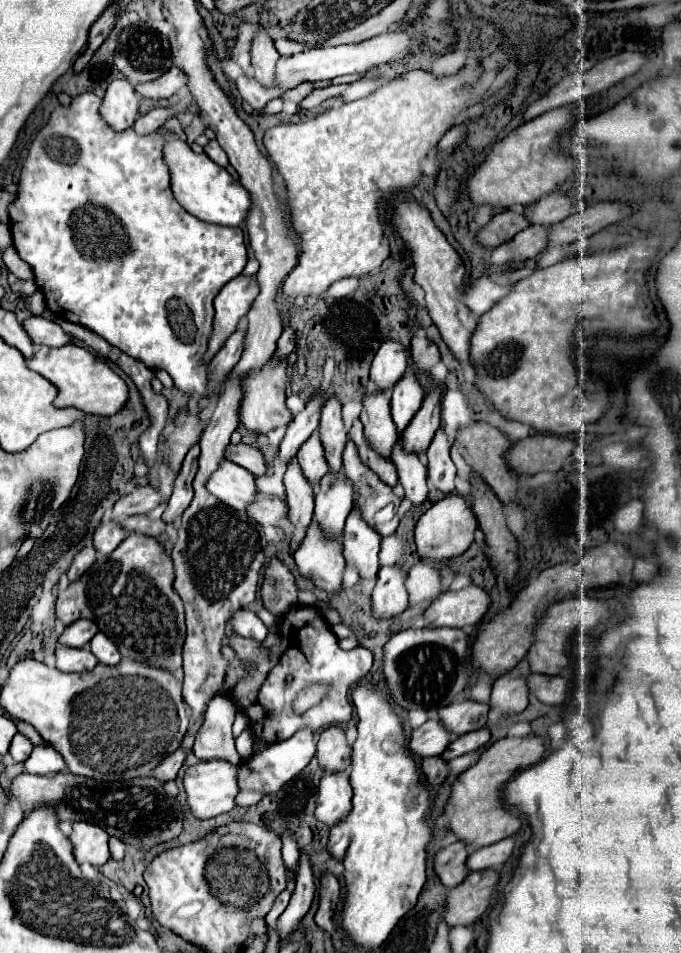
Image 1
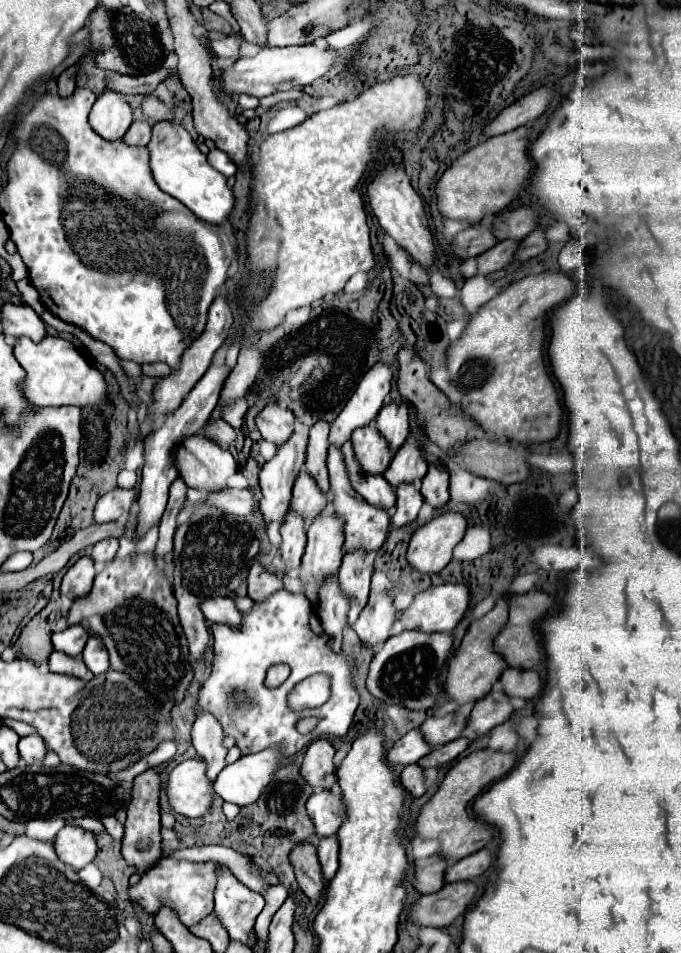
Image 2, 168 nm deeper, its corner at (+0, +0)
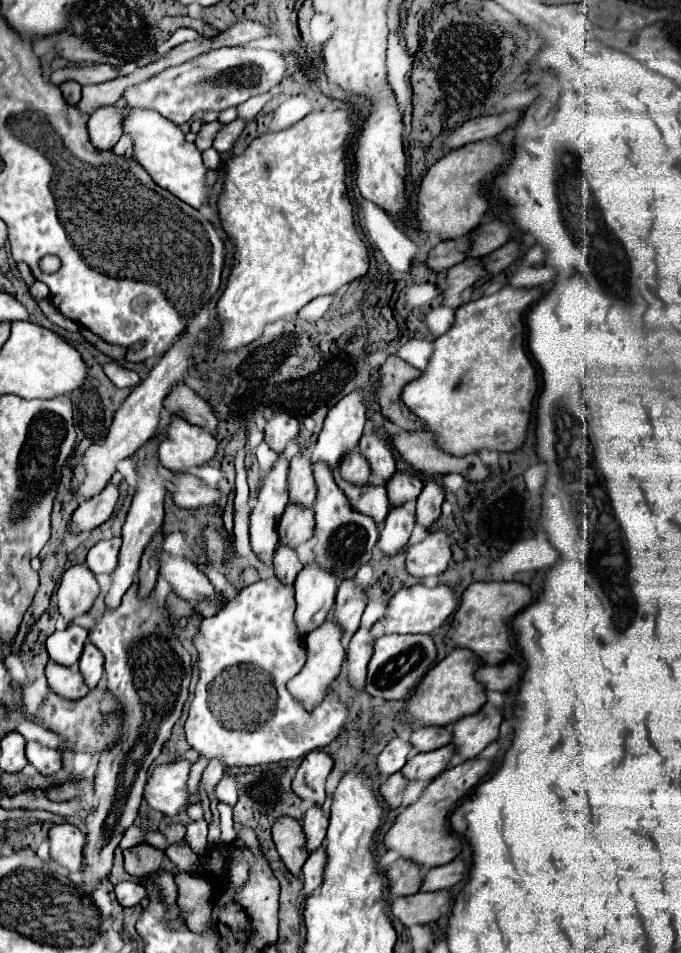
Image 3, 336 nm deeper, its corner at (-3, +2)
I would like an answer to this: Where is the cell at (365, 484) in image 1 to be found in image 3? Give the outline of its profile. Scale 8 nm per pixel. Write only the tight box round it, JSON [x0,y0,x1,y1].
[313,464,379,582]

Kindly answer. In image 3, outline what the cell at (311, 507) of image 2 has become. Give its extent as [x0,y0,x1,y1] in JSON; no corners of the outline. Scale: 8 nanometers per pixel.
[279,504,313,548]

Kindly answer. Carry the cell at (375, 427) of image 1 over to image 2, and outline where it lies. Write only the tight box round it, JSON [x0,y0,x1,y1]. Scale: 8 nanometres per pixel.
[352,420,392,474]

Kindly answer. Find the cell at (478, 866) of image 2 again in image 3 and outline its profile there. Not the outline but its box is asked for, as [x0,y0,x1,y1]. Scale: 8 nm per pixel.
[419,860,465,892]

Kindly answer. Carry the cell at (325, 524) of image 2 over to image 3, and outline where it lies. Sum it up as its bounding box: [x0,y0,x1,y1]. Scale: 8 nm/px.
[295,564,337,636]

